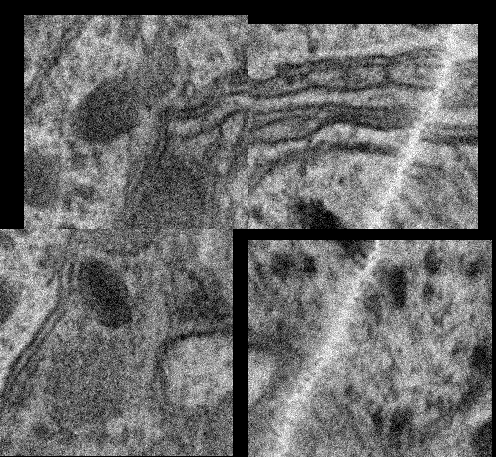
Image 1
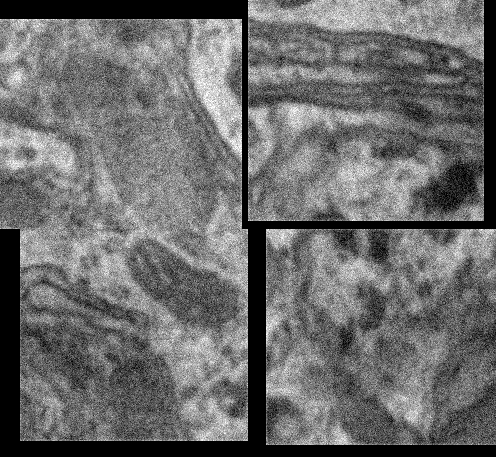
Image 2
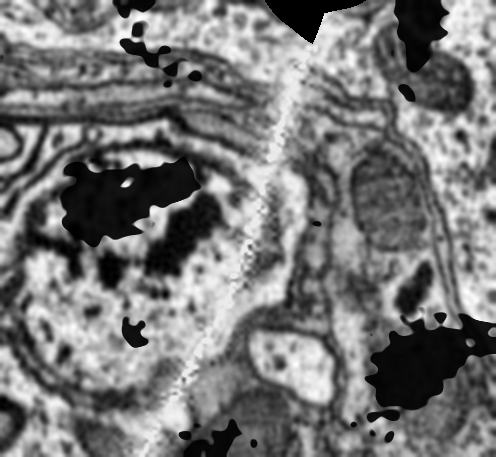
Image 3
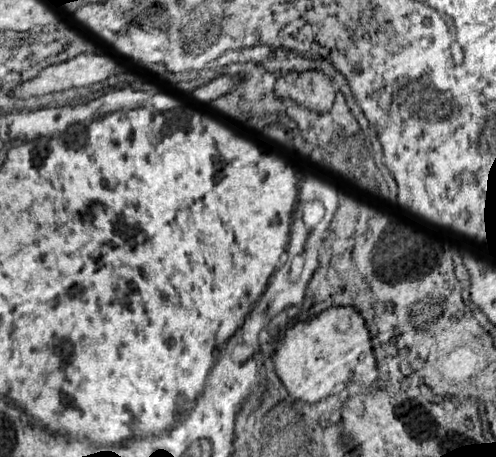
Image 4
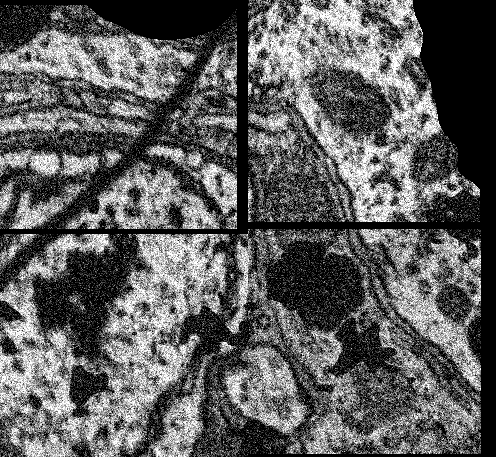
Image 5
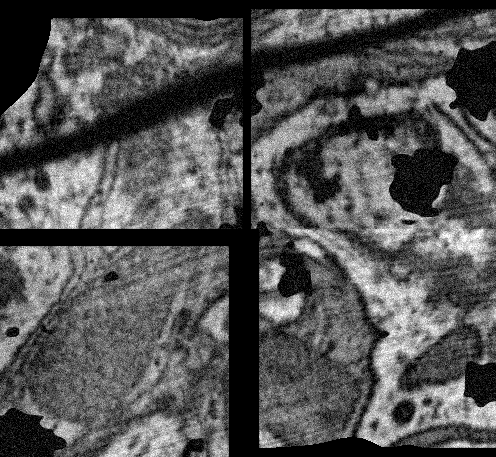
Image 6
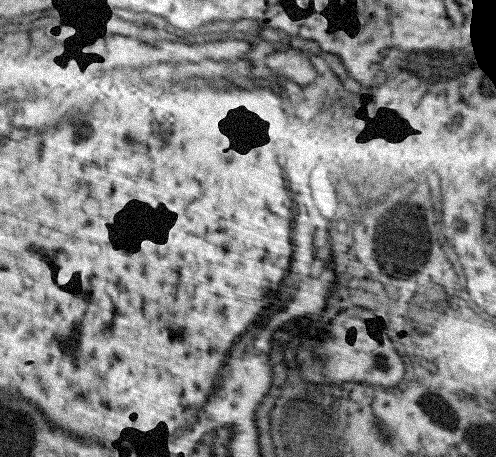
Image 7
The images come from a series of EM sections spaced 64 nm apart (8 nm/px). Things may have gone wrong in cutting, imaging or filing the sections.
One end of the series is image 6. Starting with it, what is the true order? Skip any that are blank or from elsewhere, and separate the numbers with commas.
6, 2, 3, 1, 5, 4, 7

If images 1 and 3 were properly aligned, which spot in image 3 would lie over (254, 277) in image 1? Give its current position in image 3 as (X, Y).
(279, 266)

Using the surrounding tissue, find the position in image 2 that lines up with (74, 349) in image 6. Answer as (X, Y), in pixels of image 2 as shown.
(173, 151)

